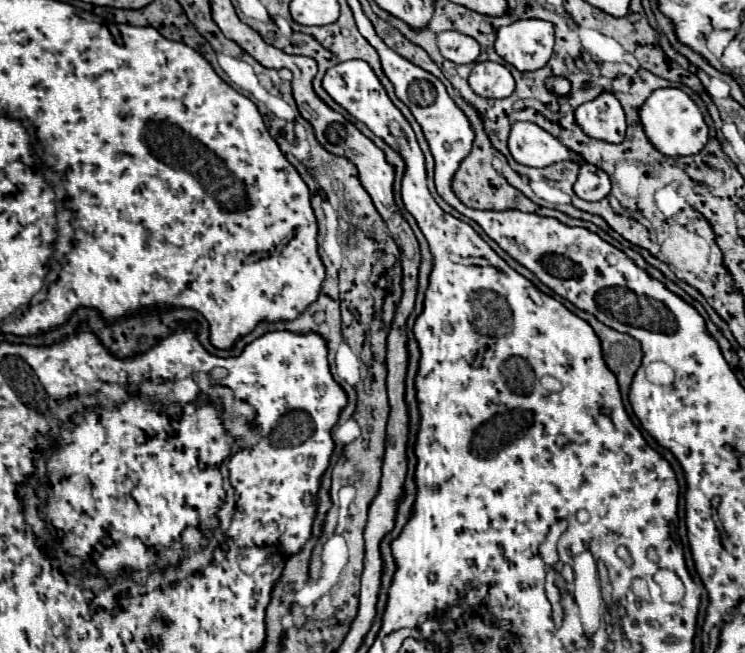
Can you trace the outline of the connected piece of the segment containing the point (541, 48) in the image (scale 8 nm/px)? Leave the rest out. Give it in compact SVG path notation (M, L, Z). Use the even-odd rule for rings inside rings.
M519 20L517 32L497 32L495 50L521 72L539 70L553 54L553 26L545 20Z

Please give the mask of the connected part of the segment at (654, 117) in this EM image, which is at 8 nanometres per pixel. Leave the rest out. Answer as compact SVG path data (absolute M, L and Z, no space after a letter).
M681 88L655 90L641 108L641 124L651 144L665 156L689 156L703 150L707 144L707 124L697 104Z

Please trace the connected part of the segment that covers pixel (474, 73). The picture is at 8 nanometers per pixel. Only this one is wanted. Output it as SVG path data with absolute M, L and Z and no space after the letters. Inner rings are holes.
M475 64L469 74L469 86L475 94L483 98L505 98L513 94L511 72L503 70L501 64Z

